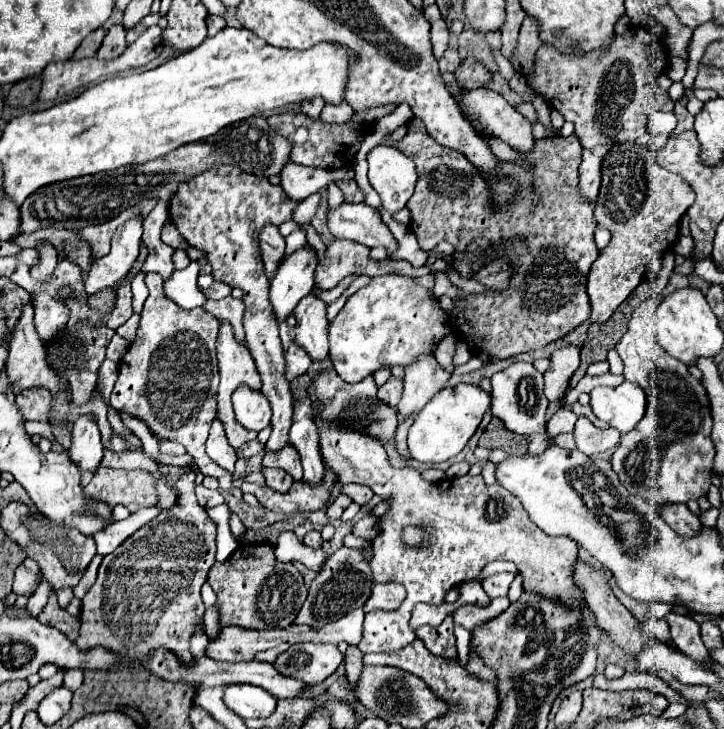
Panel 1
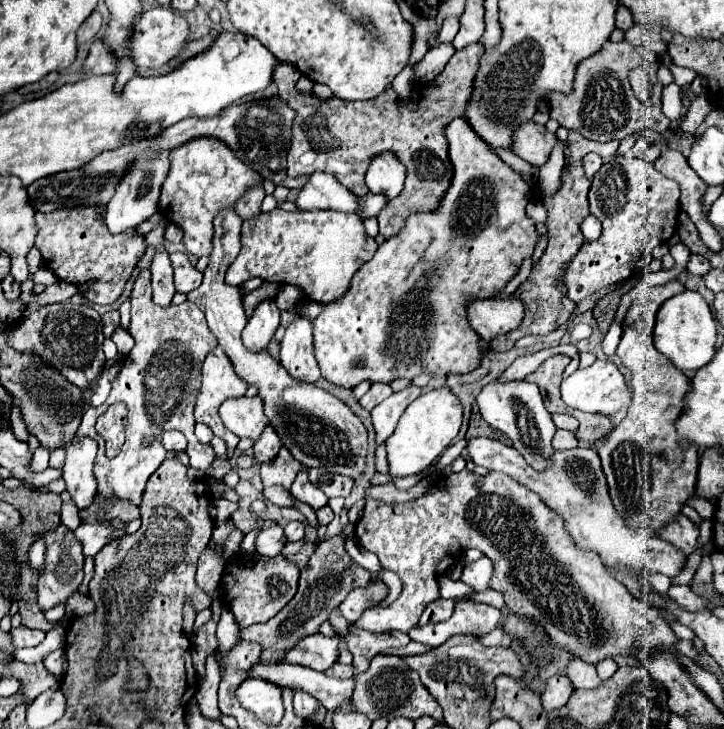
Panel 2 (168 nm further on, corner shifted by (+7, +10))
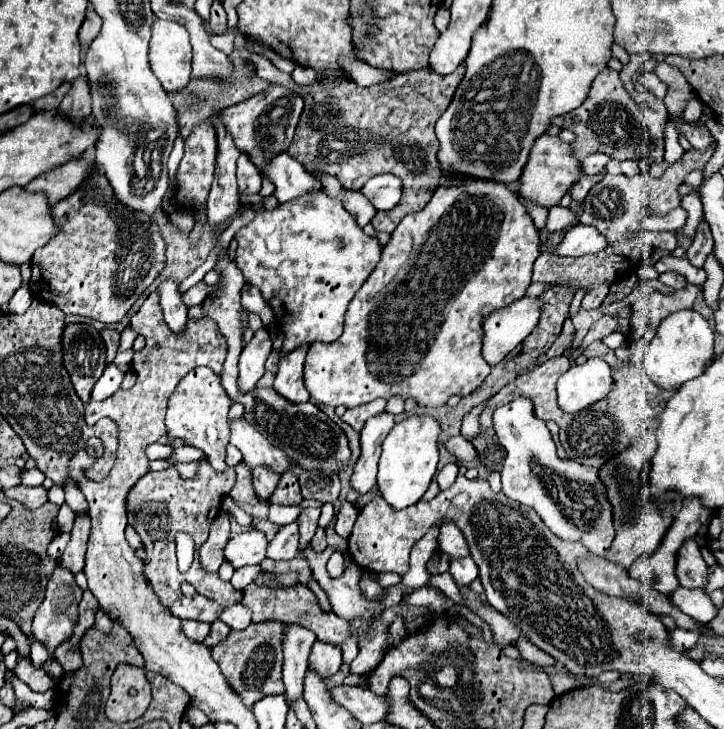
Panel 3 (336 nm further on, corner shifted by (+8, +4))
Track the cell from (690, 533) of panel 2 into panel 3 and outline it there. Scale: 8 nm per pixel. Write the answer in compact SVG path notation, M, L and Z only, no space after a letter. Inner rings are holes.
M688 538L676 554L676 576L684 588L704 588L708 584L708 564L694 538Z

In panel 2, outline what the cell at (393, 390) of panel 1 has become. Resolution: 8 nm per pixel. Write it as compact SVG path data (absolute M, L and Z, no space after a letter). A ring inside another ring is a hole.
M373 384L367 394L359 400L359 404L365 408L365 410L373 410L377 404L381 404L385 398L389 398L393 392L391 392L391 386L389 384Z

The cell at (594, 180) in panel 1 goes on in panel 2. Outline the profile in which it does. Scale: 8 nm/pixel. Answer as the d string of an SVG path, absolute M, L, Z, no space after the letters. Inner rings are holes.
M587 154L585 158L583 158L583 168L585 168L585 174L587 174L587 178L593 178L593 174L601 168L601 164L603 164L603 160L601 160L601 156L599 154Z

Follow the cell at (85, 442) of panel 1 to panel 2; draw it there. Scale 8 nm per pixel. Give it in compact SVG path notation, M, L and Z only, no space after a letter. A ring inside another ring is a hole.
M81 438L65 446L67 460L63 466L63 480L79 510L89 508L97 494L97 480L93 476L93 460L97 454L97 440Z

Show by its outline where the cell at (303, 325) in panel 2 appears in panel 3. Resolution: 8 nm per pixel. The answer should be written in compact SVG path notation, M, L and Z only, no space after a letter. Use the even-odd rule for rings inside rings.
M298 346L292 352L284 354L278 364L278 374L274 380L274 388L278 394L288 398L290 402L308 402L310 394L304 386L304 358L308 346Z

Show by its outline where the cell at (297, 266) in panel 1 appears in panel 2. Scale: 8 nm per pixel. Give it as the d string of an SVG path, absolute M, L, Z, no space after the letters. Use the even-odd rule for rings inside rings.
M265 300L255 308L255 314L249 318L243 330L243 344L249 352L261 352L271 342L279 326L279 308L273 300Z

